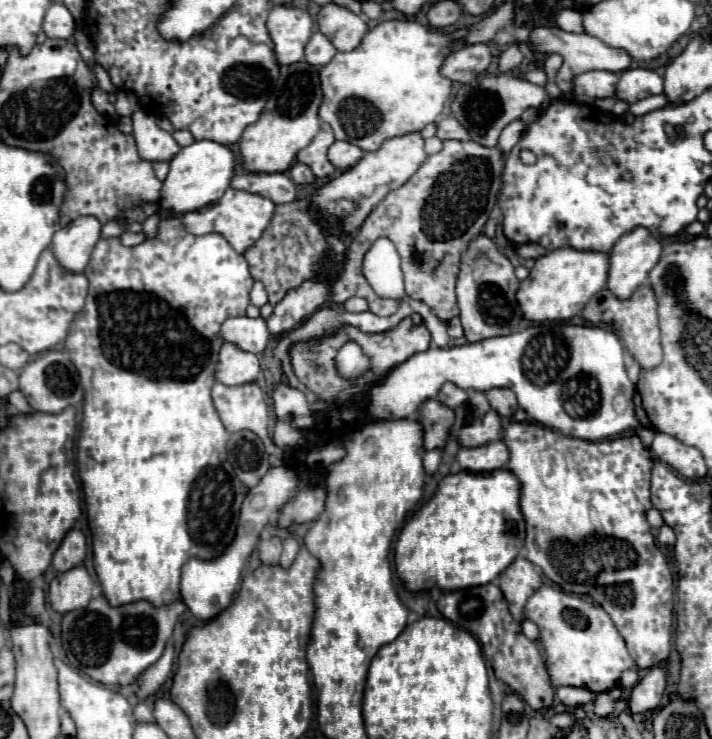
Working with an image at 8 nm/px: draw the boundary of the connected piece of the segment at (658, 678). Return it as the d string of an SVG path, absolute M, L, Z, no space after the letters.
M653 667L647 671L647 675L631 689L627 695L627 707L629 713L645 713L659 707L659 701L667 687L667 669L665 667Z

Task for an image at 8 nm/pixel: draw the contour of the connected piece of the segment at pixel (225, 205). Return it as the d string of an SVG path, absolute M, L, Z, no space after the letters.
M229 189L227 195L223 195L223 199L219 199L219 203L211 203L207 207L201 207L199 211L185 213L183 223L185 223L187 231L191 231L193 235L221 233L237 253L243 253L261 237L261 233L265 231L271 217L273 217L273 201L269 201L261 195L253 195L249 191Z

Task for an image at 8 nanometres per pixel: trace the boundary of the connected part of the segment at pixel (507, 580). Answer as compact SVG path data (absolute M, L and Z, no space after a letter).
M517 557L501 575L499 575L499 587L503 595L507 595L509 611L511 615L521 623L525 619L523 607L527 599L541 587L541 575L535 569L531 561L525 557Z

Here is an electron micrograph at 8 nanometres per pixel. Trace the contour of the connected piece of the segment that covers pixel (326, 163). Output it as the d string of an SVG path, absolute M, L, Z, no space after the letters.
M321 123L321 131L317 133L317 137L311 141L309 147L301 149L297 153L297 161L305 163L311 171L321 171L323 177L331 175L335 171L335 167L331 165L331 161L327 159L327 149L335 143L333 137L333 129L327 123Z

